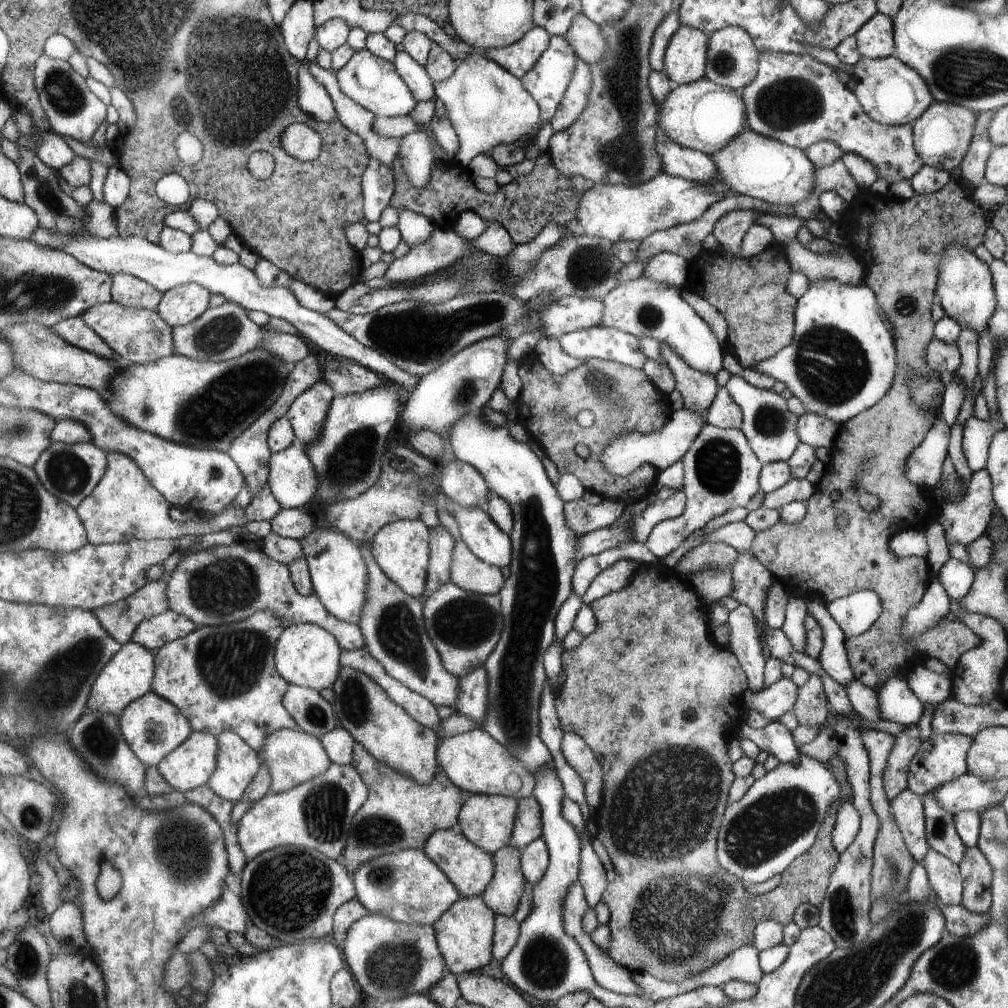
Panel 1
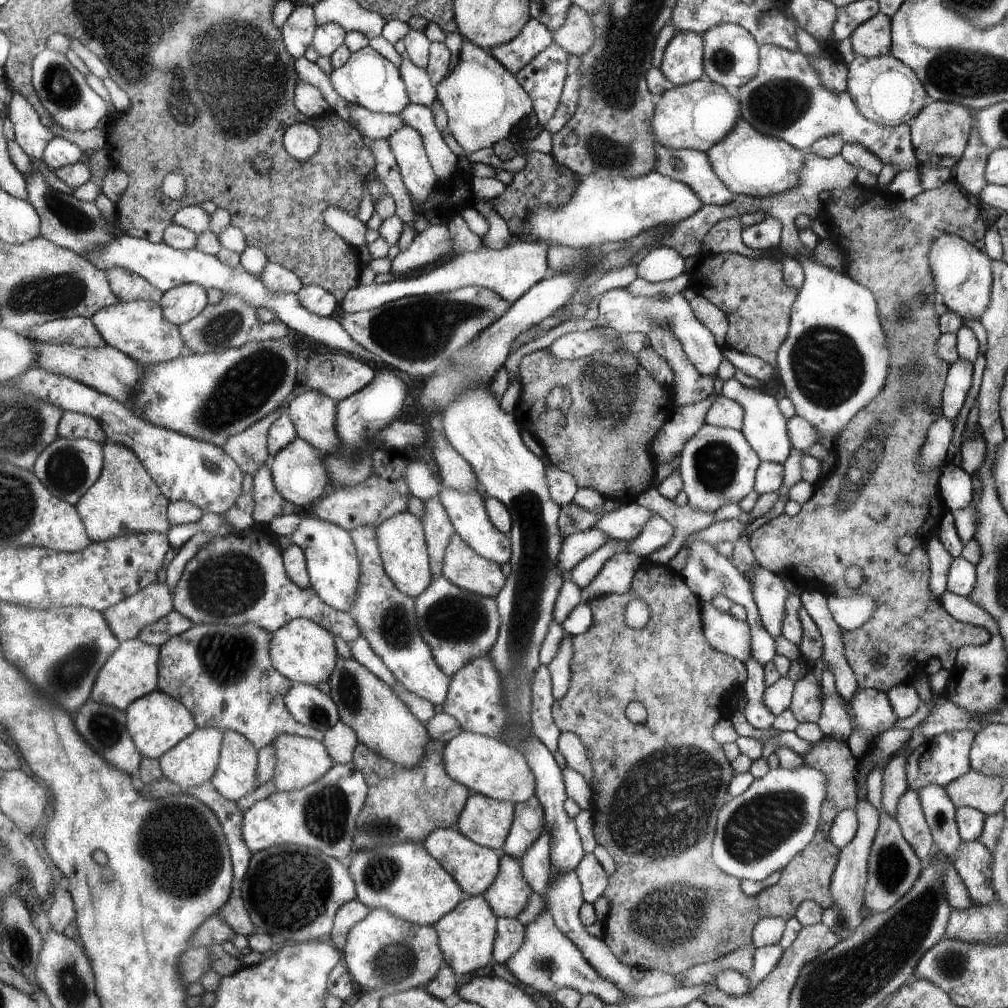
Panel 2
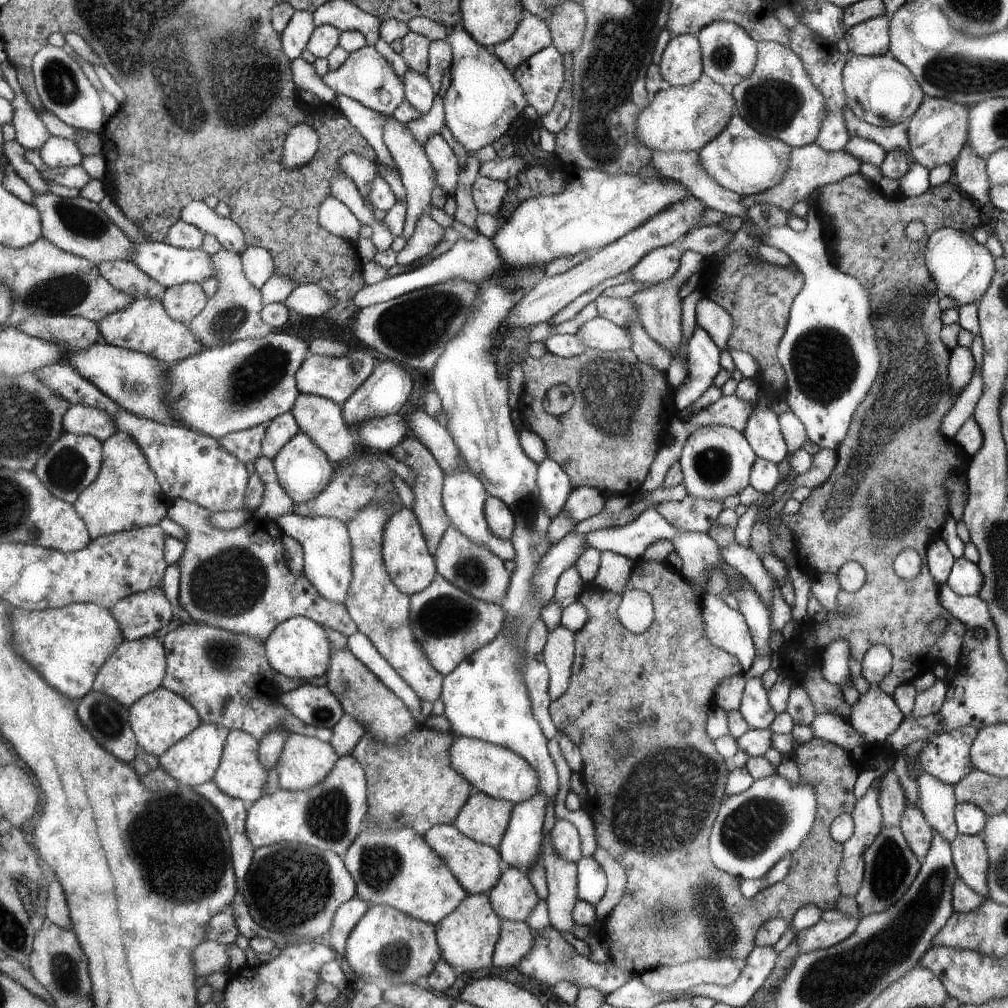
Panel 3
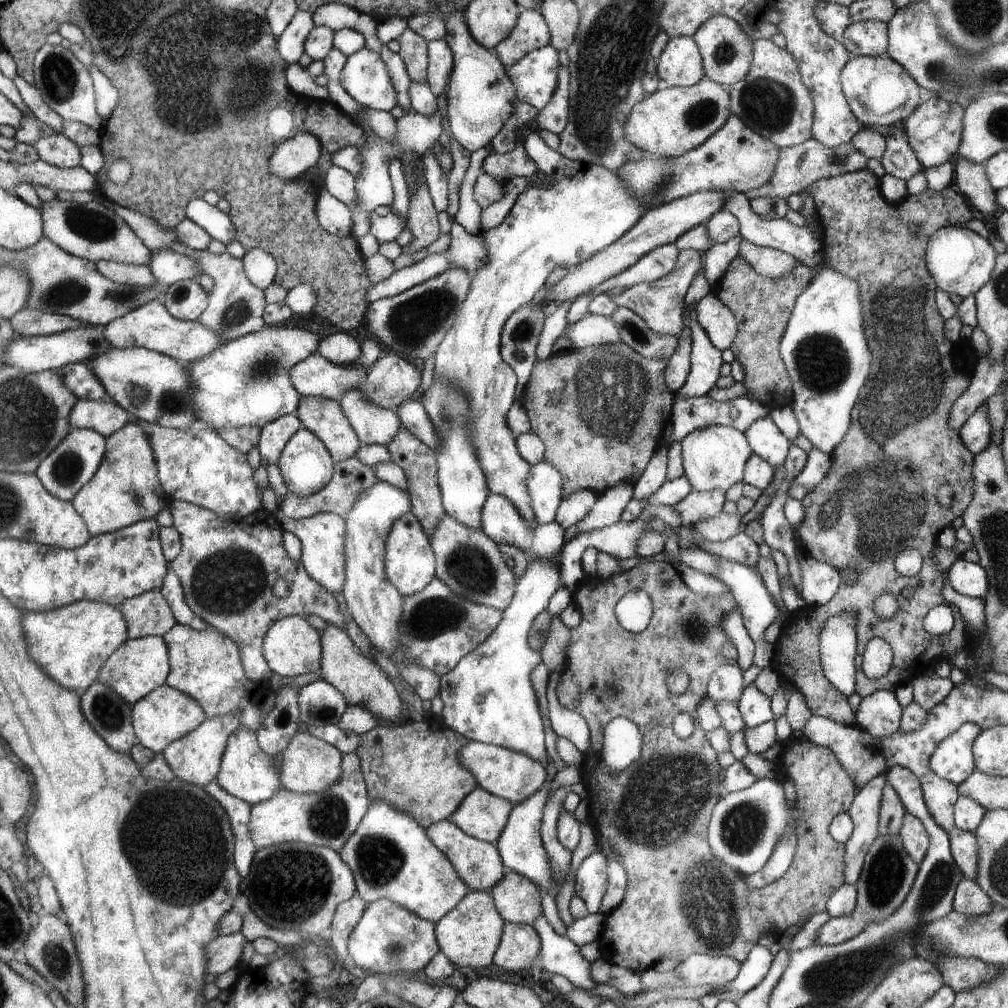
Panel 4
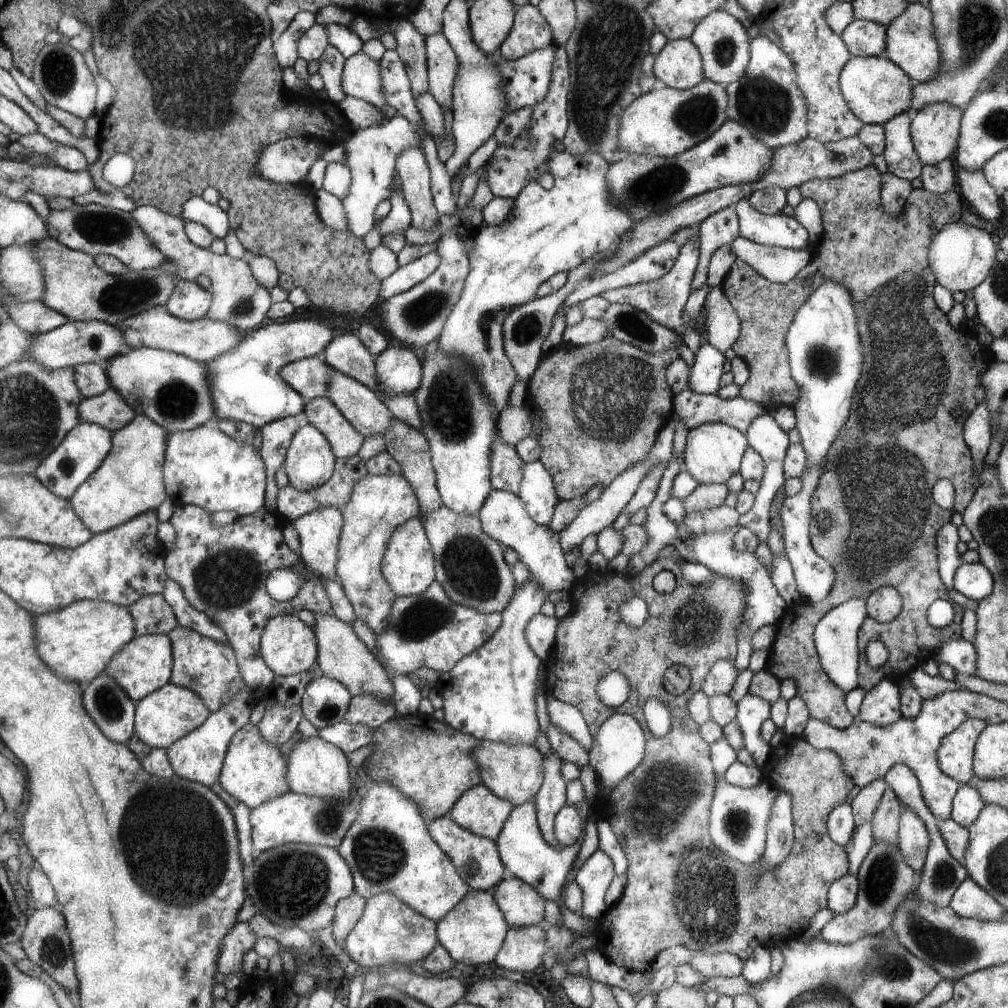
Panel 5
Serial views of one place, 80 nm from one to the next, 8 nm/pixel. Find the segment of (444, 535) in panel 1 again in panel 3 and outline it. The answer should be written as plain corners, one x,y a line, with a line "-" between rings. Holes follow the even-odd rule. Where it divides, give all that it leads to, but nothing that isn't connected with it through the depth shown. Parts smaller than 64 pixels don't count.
409,435
399,444
396,444
388,454
393,456
395,460
403,462
416,475
415,486
411,488
414,501
411,511
417,516
420,528
423,530
424,539
427,541
428,550
434,556
440,540
444,536
444,532
451,524
448,513
444,511
442,488
444,486
444,472
440,465
437,464
435,457
429,452
429,449
421,444
420,441

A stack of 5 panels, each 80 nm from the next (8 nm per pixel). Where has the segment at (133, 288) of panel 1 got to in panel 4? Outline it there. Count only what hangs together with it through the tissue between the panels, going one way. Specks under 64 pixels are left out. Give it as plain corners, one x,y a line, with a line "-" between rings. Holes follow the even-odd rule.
103,259
97,266
106,277
124,285
153,288
158,284
158,278
149,265
118,263

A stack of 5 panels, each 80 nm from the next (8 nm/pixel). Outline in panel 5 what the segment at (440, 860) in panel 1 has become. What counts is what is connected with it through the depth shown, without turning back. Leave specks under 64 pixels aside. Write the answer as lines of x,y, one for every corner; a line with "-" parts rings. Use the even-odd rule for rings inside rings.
447,814
439,816
436,820
431,820
431,823
428,824
428,832
431,834
432,840
444,850
449,860
456,866
456,872
467,882
468,889
492,891
507,875
504,864
500,860
496,842
461,828

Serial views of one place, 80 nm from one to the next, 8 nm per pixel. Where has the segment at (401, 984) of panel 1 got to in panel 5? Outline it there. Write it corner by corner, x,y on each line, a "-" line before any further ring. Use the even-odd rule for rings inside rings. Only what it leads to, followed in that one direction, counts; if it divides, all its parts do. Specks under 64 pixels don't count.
389,892
366,899
363,913
343,940
344,952
363,971
377,967
408,966
425,959
433,951
436,940
436,921
409,908
403,900

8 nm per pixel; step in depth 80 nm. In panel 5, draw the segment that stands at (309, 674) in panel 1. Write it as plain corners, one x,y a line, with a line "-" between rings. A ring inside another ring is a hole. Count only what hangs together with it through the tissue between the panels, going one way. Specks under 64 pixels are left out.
276,615
265,624
260,637
260,656
273,674
288,676
309,670
317,659
316,634
297,616

